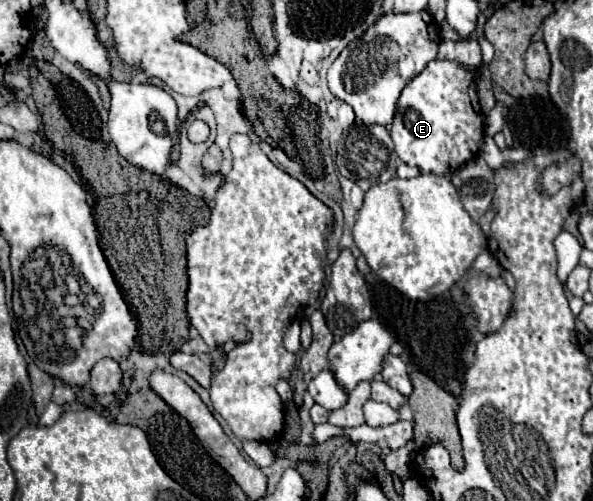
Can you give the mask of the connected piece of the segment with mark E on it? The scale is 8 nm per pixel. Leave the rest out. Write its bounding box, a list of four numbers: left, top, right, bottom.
[391,60,483,174]

